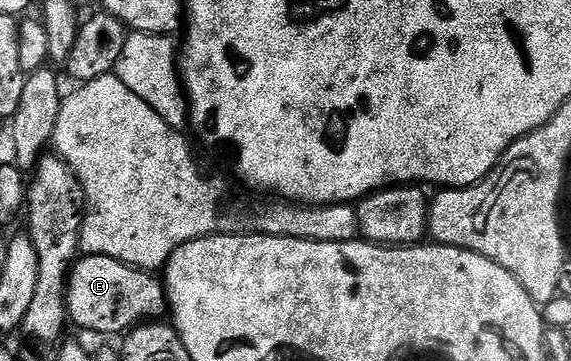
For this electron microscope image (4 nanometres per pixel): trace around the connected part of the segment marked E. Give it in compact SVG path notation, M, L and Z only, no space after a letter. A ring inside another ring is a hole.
M84 255L76 259L67 277L66 294L70 323L103 336L126 334L140 321L154 321L168 311L167 289L158 275L130 268L108 256Z

